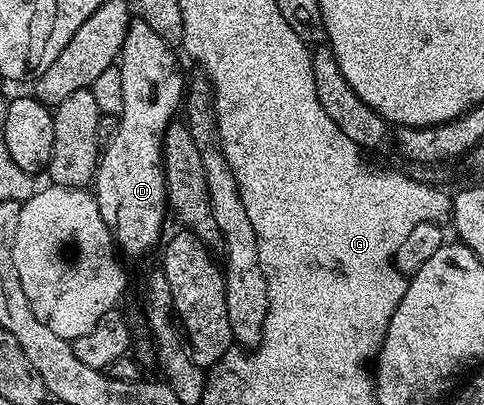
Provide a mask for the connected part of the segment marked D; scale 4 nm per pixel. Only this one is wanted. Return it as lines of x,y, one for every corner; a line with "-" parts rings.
135,18
127,26
122,52
117,59
124,101
122,111
118,115
120,127
117,128
117,134
102,147
99,166
95,169
93,190
99,200
99,211
103,213
113,231
116,247
124,255
143,254
155,245
158,247
164,237
163,217
168,217
169,207
163,171
163,137
168,126
176,121
178,114
175,113
178,110
180,113
185,102
183,74
179,71
179,62
172,50
172,45
162,40
153,28
149,28
149,24
141,18

